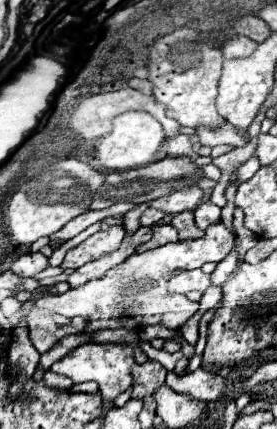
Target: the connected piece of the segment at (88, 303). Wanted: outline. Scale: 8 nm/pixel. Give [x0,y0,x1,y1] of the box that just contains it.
[35,225,233,333]

